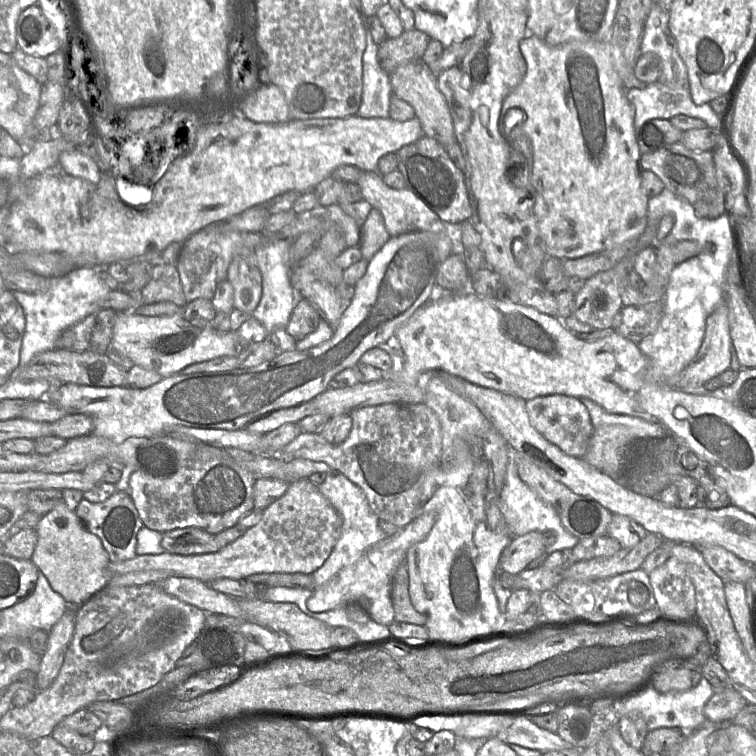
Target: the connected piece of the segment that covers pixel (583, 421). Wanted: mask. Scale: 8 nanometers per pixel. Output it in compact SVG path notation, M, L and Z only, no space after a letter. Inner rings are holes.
M552 394L526 401L526 410L533 427L565 454L583 459L594 428L587 407L573 396Z

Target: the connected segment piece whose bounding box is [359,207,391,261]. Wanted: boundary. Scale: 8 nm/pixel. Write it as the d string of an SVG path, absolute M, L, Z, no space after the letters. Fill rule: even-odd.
M373 207L361 227L359 247L362 251L362 257L370 261L390 238L383 215Z

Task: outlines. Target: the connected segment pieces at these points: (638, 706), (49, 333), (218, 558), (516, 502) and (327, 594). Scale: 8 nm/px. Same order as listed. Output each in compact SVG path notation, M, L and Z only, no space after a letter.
M702 676L697 686L688 691L661 694L650 687L639 695L618 701L613 705L619 719L629 713L640 713L646 722L648 731L658 727L677 728L686 736L686 733L694 732L706 722L703 709L714 693L712 685Z
M78 267L62 277L49 278L49 288L42 293L12 291L25 315L19 366L26 365L35 355L56 348L60 335L69 327L104 308L109 293L98 277L96 267Z
M303 478L290 483L284 495L263 510L263 516L255 526L247 529L242 536L217 552L198 555L180 555L168 552L157 555L136 555L124 562L109 563L110 578L114 575L123 575L130 572L162 570L169 572L170 576L196 578L210 584L211 581L219 578L241 580L257 573L312 574L329 557L341 536L342 524L340 514L320 492L318 485L311 482L309 478Z
M512 450L507 464L504 484L497 497L497 506L506 522L508 532L512 536L520 536L530 531L542 533L553 531L555 533L555 541L552 545L546 547L547 556L558 550L572 550L579 539L562 526L555 509L549 503L543 501L532 488L520 479L514 461L514 453Z
M422 513L398 531L371 546L352 565L343 568L334 578L314 589L307 601L312 612L325 612L351 603L361 604L368 612L370 619L389 626L394 619L394 608L391 599L393 576L398 566L405 560L408 549L424 540L436 522L436 513Z

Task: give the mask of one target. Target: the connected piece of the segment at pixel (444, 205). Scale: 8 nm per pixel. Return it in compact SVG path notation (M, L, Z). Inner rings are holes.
M423 135L416 142L397 152L398 169L402 173L405 188L412 191L432 209L446 224L463 223L471 219L466 176L450 158L445 147L436 139Z

